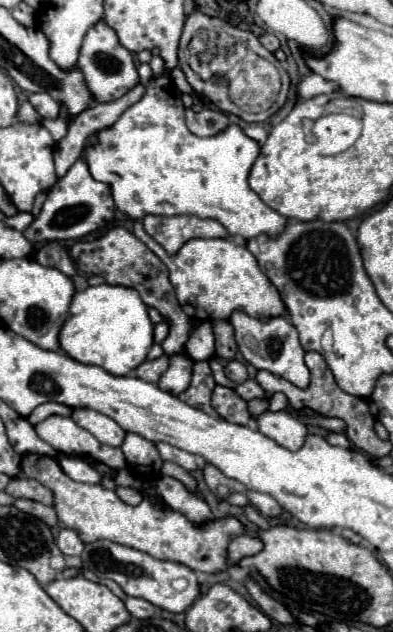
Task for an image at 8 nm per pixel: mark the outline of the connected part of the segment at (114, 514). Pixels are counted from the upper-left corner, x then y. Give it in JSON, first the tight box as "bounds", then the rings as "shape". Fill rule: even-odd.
{"bounds":[21,454,247,572],"shape":[[[23,454],[21,474],[25,478],[35,478],[53,492],[53,508],[57,510],[59,526],[75,530],[83,542],[111,540],[117,544],[131,546],[135,550],[147,552],[159,560],[173,560],[201,572],[221,572],[227,568],[227,544],[231,534],[243,534],[247,528],[237,518],[223,518],[217,522],[207,522],[203,526],[191,524],[185,516],[171,508],[161,508],[149,498],[143,498],[139,506],[129,506],[113,490],[101,484],[83,484],[71,480],[51,456]]]}

